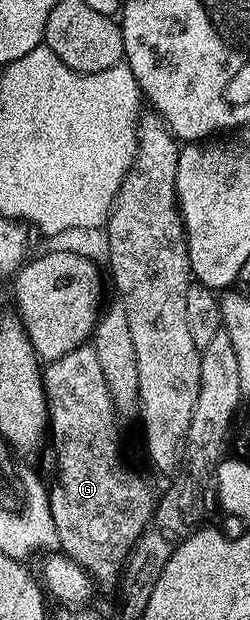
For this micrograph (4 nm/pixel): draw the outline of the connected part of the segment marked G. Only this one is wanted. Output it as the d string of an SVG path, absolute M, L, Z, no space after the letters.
M84 344L76 348L73 352L69 352L65 356L61 356L56 362L46 363L43 370L43 387L47 393L47 412L49 415L49 446L55 449L55 474L59 477L59 486L51 486L49 497L51 499L51 515L53 516L53 524L55 531L59 537L57 546L62 553L68 558L72 558L80 568L89 575L96 587L104 586L105 589L111 590L120 585L123 577L123 568L127 565L127 558L131 551L135 549L137 540L143 535L143 529L149 524L153 513L153 494L151 498L151 490L147 487L147 482L135 470L127 467L127 462L123 459L123 446L119 443L119 425L120 419L115 412L115 405L109 394L107 381L105 380L105 372L101 372L101 360L97 360L97 352L94 345Z

